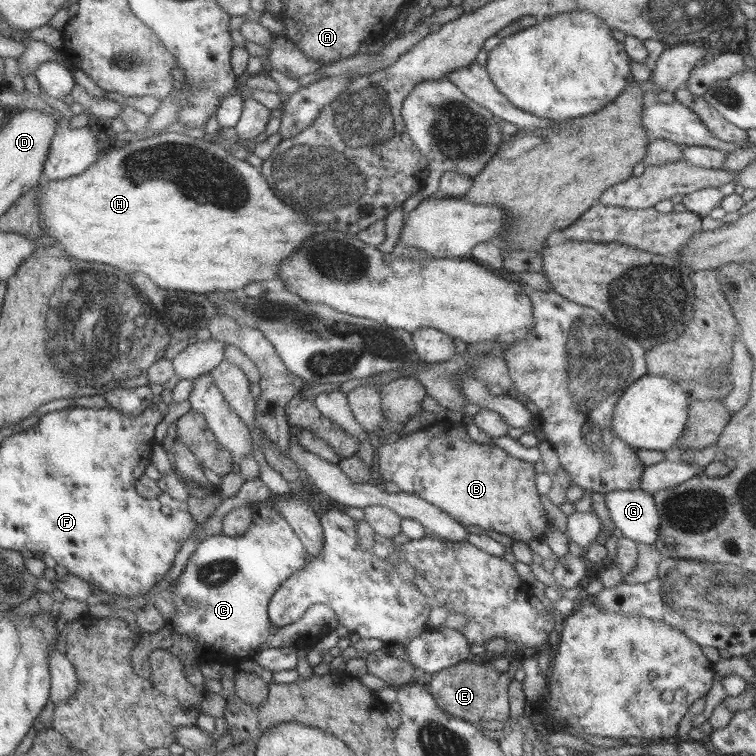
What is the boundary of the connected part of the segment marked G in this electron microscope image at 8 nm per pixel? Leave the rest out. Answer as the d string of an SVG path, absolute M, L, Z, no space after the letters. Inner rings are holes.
M641 489L614 490L604 494L604 507L622 536L637 543L655 544L659 533L659 512L651 494Z

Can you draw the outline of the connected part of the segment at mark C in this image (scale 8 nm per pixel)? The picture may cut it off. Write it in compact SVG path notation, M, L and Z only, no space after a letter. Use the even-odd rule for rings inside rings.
M266 502L252 505L251 524L239 536L215 535L205 537L197 542L195 552L188 560L197 566L197 574L187 574L187 568L179 574L179 580L173 581L175 590L170 593L171 604L175 605L175 616L170 619L173 630L179 634L193 636L195 640L203 640L205 646L211 650L221 650L221 646L231 646L235 650L243 650L243 654L235 656L253 658L257 652L264 648L279 648L293 646L297 649L313 647L321 637L335 630L337 615L329 606L317 603L305 609L303 616L297 621L283 625L273 626L269 622L268 613L265 612L271 595L277 587L290 575L303 568L308 554L293 529L285 519ZM187 598L193 600L195 605L188 606Z

